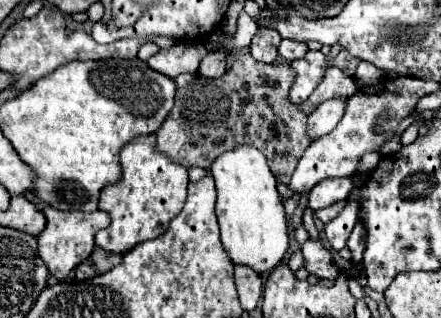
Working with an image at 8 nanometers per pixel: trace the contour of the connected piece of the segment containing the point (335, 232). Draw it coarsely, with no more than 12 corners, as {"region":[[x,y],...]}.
{"region":[[355,183],[347,206],[325,224],[325,236],[333,250],[343,250],[357,222],[358,196]]}

